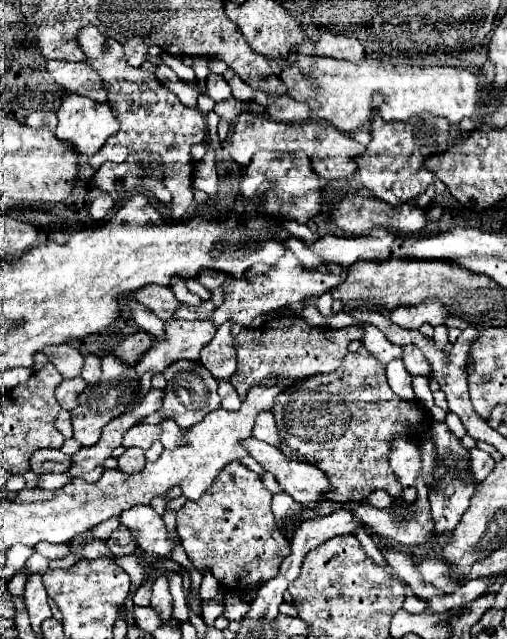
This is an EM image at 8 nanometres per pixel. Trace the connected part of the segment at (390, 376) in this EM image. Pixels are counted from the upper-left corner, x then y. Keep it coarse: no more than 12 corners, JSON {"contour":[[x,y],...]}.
{"contour":[[403,361],[387,365],[387,381],[391,389],[415,401],[411,375]]}

